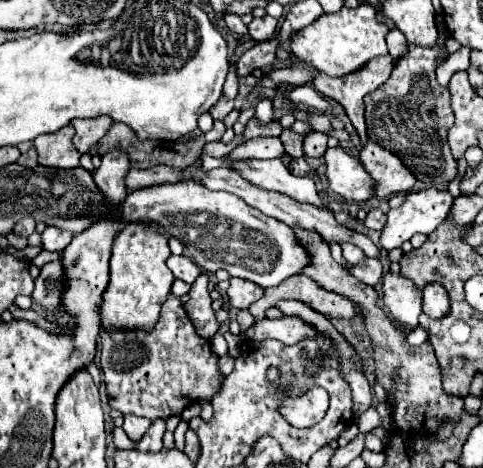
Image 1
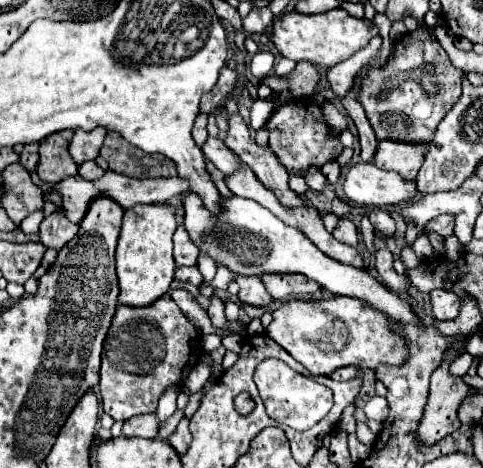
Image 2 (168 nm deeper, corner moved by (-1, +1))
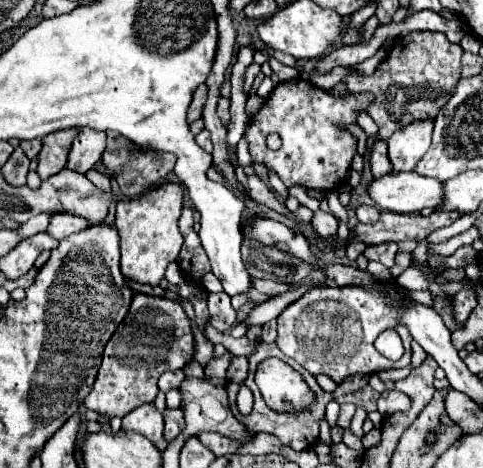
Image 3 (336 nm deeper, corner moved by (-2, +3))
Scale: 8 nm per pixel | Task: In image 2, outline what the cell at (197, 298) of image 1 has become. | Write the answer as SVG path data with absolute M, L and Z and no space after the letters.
M214 297L210 307L208 307L208 317L212 321L212 325L216 329L222 329L224 323L226 323L226 317L224 317L224 301L220 297Z

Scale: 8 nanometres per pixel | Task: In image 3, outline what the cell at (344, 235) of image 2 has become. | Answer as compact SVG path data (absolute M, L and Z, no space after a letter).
M315 211L313 219L311 219L311 225L315 227L315 231L321 235L321 237L331 237L337 233L337 219L331 215L331 213L325 213L325 211Z

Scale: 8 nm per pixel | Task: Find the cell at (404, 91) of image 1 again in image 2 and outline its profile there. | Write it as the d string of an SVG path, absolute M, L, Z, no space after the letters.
M416 29L404 33L394 43L392 67L384 67L384 71L372 71L372 75L364 79L358 95L376 139L424 145L428 151L438 123L460 99L462 75L464 73L450 63L448 53L430 37L428 31Z

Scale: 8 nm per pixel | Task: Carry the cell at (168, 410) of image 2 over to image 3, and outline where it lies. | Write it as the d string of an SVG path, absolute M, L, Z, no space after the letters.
M177 369L177 371L165 371L161 377L159 377L159 389L163 393L167 393L169 389L177 389L177 385L185 379L185 373L183 369Z

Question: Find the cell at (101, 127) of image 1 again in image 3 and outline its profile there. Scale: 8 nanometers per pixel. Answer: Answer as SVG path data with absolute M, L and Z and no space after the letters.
M81 129L73 141L67 169L85 175L97 163L97 159L101 159L103 151L105 151L105 133L95 129Z

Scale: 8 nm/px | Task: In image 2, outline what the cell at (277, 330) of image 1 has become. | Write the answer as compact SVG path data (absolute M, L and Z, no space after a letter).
M334 297L324 301L288 301L274 311L274 321L266 327L266 333L282 345L290 355L300 357L300 363L314 375L330 375L334 369L344 365L358 365L376 369L380 363L400 365L406 359L406 341L392 333L384 313L364 305L360 299L354 297Z

